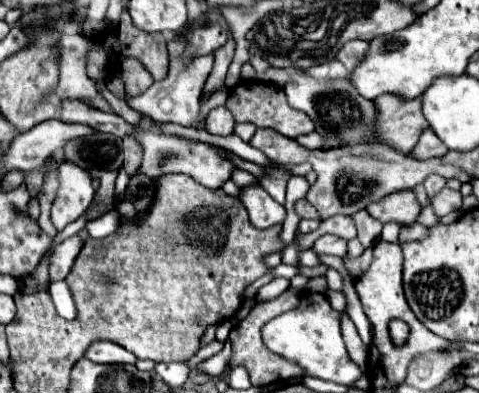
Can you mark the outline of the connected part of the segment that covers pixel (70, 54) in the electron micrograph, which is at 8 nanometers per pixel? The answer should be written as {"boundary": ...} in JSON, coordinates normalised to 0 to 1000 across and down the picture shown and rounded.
{"boundary":[[[127,89],[127,191],[123,232],[127,252],[194,252],[194,267],[211,282],[228,282],[228,262],[211,247],[198,211],[177,186],[177,140],[186,104],[169,89]]]}

